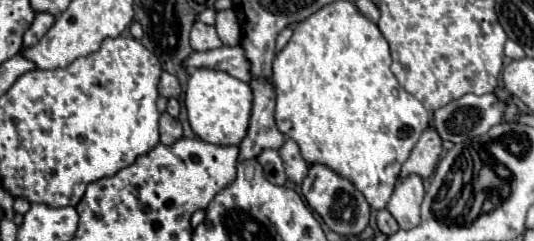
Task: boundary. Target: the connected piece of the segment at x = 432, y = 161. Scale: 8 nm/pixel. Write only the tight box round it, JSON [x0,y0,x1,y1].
[401,129,443,179]

